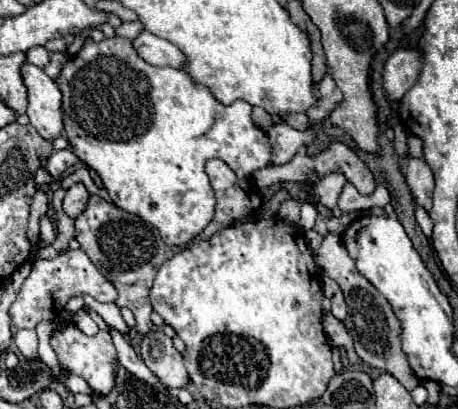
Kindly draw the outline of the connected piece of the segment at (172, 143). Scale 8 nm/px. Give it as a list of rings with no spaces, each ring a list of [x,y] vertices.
[[[113,36],[103,42],[87,40],[85,46],[67,60],[55,84],[63,94],[61,114],[73,154],[99,174],[115,206],[153,224],[169,246],[191,242],[213,218],[215,196],[205,174],[207,160],[223,160],[239,178],[249,178],[255,170],[271,162],[269,140],[265,146],[265,132],[259,132],[253,124],[251,106],[247,102],[237,100],[231,106],[219,104],[207,88],[193,84],[183,70],[147,64],[137,56],[127,38]]]

